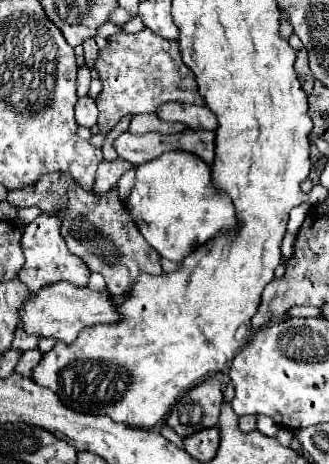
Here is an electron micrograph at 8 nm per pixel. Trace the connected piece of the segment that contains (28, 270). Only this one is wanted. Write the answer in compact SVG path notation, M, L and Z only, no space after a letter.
M41 213L23 231L21 249L23 249L23 255L25 255L25 265L23 265L23 271L21 271L19 279L32 293L36 293L46 285L57 283L57 281L69 281L75 287L85 287L87 281L89 281L89 269L85 267L85 263L79 257L69 253L63 237L61 237L59 227L61 225L53 215L43 215Z

